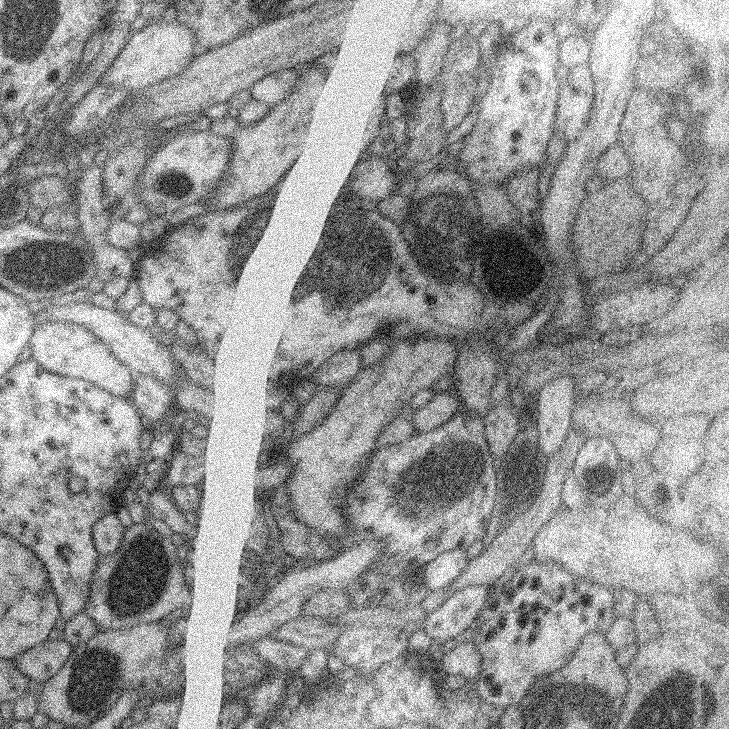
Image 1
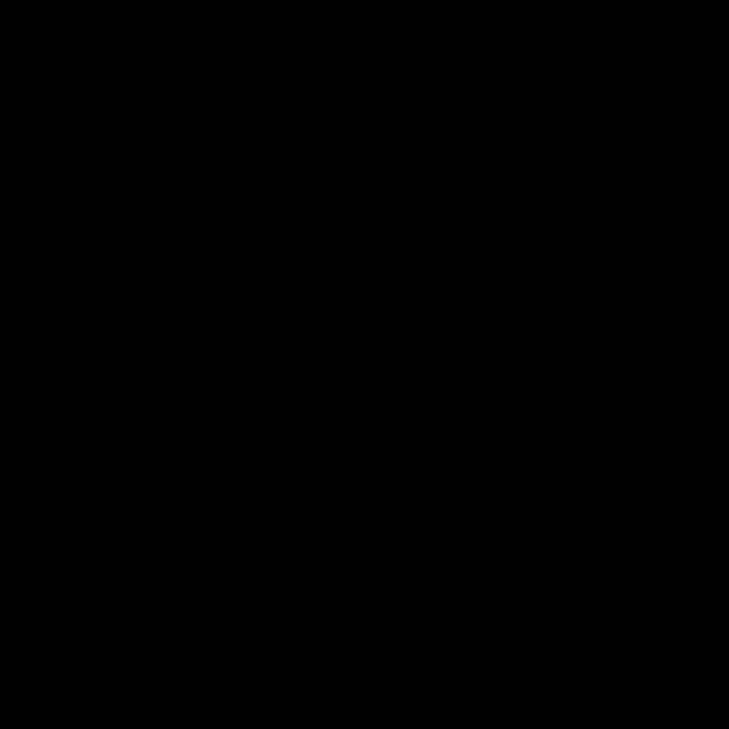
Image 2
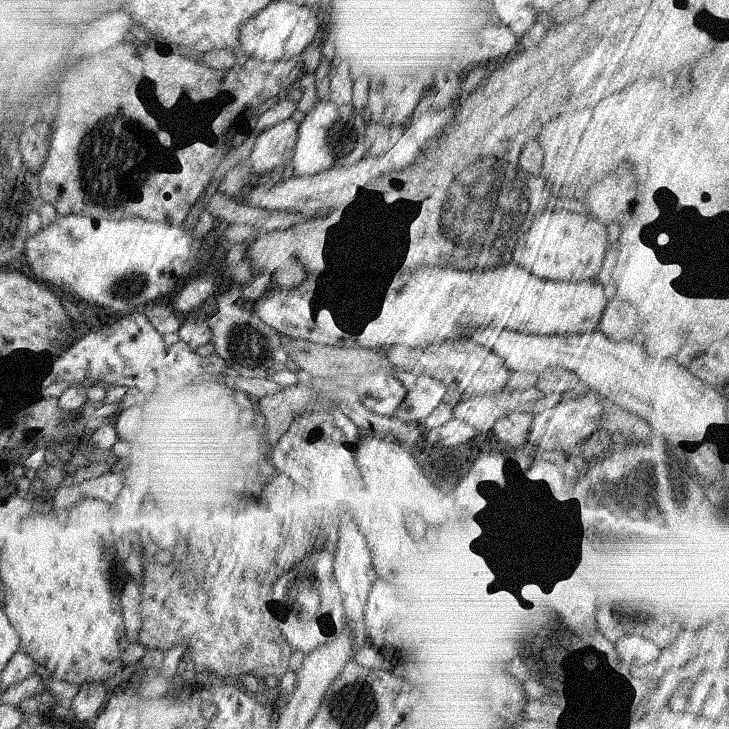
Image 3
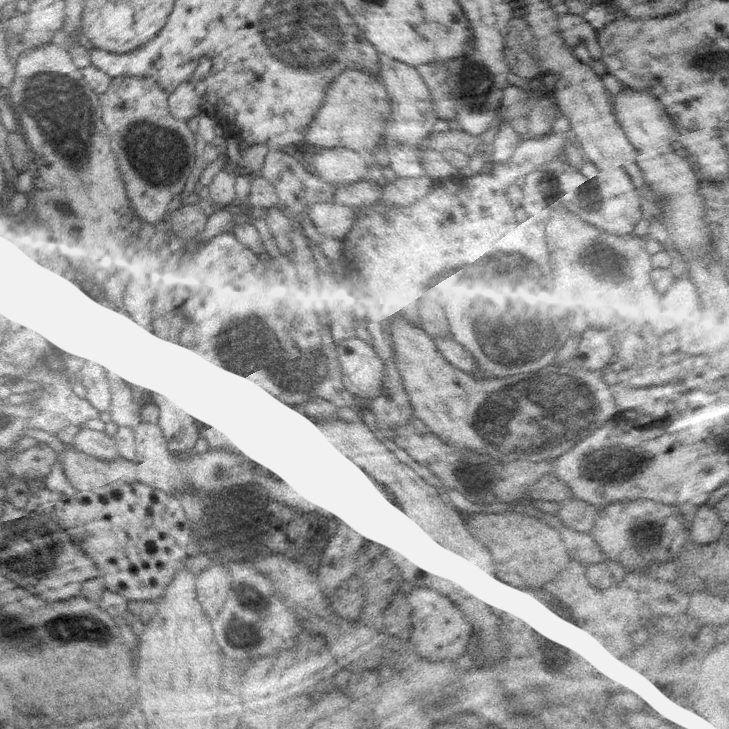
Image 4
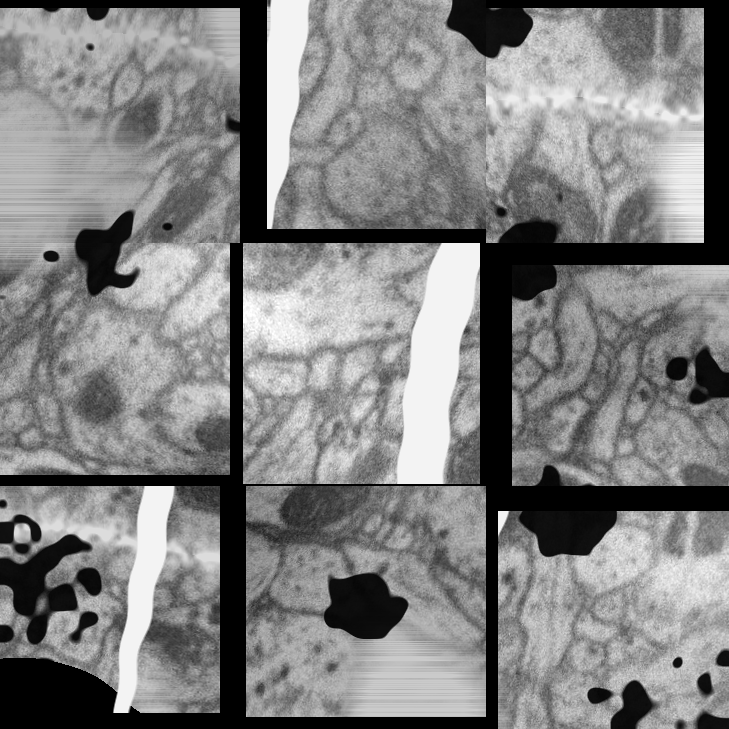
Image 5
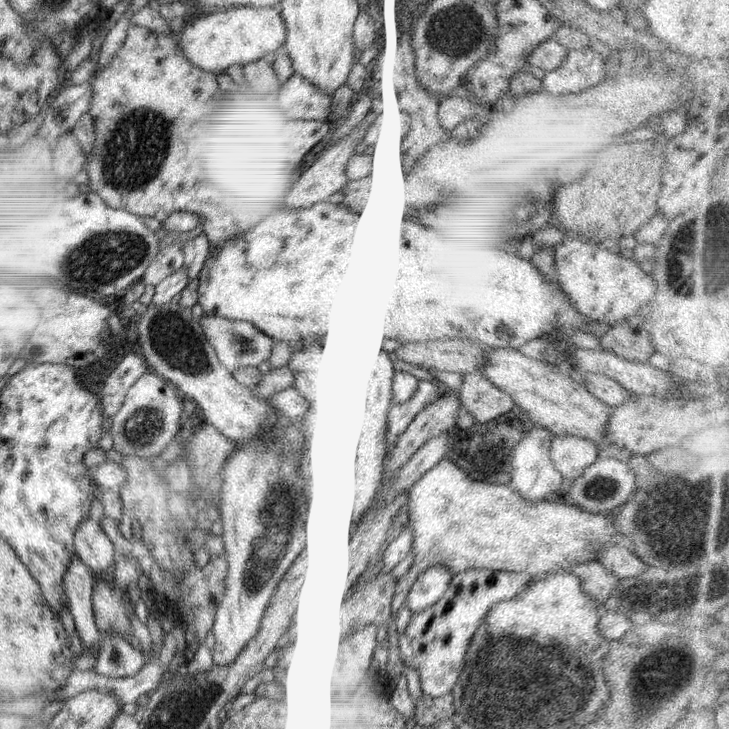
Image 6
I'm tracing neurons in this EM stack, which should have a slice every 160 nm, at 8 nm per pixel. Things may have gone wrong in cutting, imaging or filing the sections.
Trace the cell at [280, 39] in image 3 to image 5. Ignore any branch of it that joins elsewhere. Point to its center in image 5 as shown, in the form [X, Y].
[149, 276]

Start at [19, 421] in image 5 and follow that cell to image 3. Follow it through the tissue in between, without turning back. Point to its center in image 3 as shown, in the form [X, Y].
[34, 146]

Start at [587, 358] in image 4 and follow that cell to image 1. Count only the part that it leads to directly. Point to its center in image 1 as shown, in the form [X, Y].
[371, 177]

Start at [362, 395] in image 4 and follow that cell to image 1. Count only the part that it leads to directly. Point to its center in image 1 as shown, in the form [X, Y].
[444, 407]

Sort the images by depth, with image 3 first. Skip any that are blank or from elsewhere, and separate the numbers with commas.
3, 6, 5, 1, 4

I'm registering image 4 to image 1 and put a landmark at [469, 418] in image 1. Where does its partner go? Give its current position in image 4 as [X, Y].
[346, 387]

